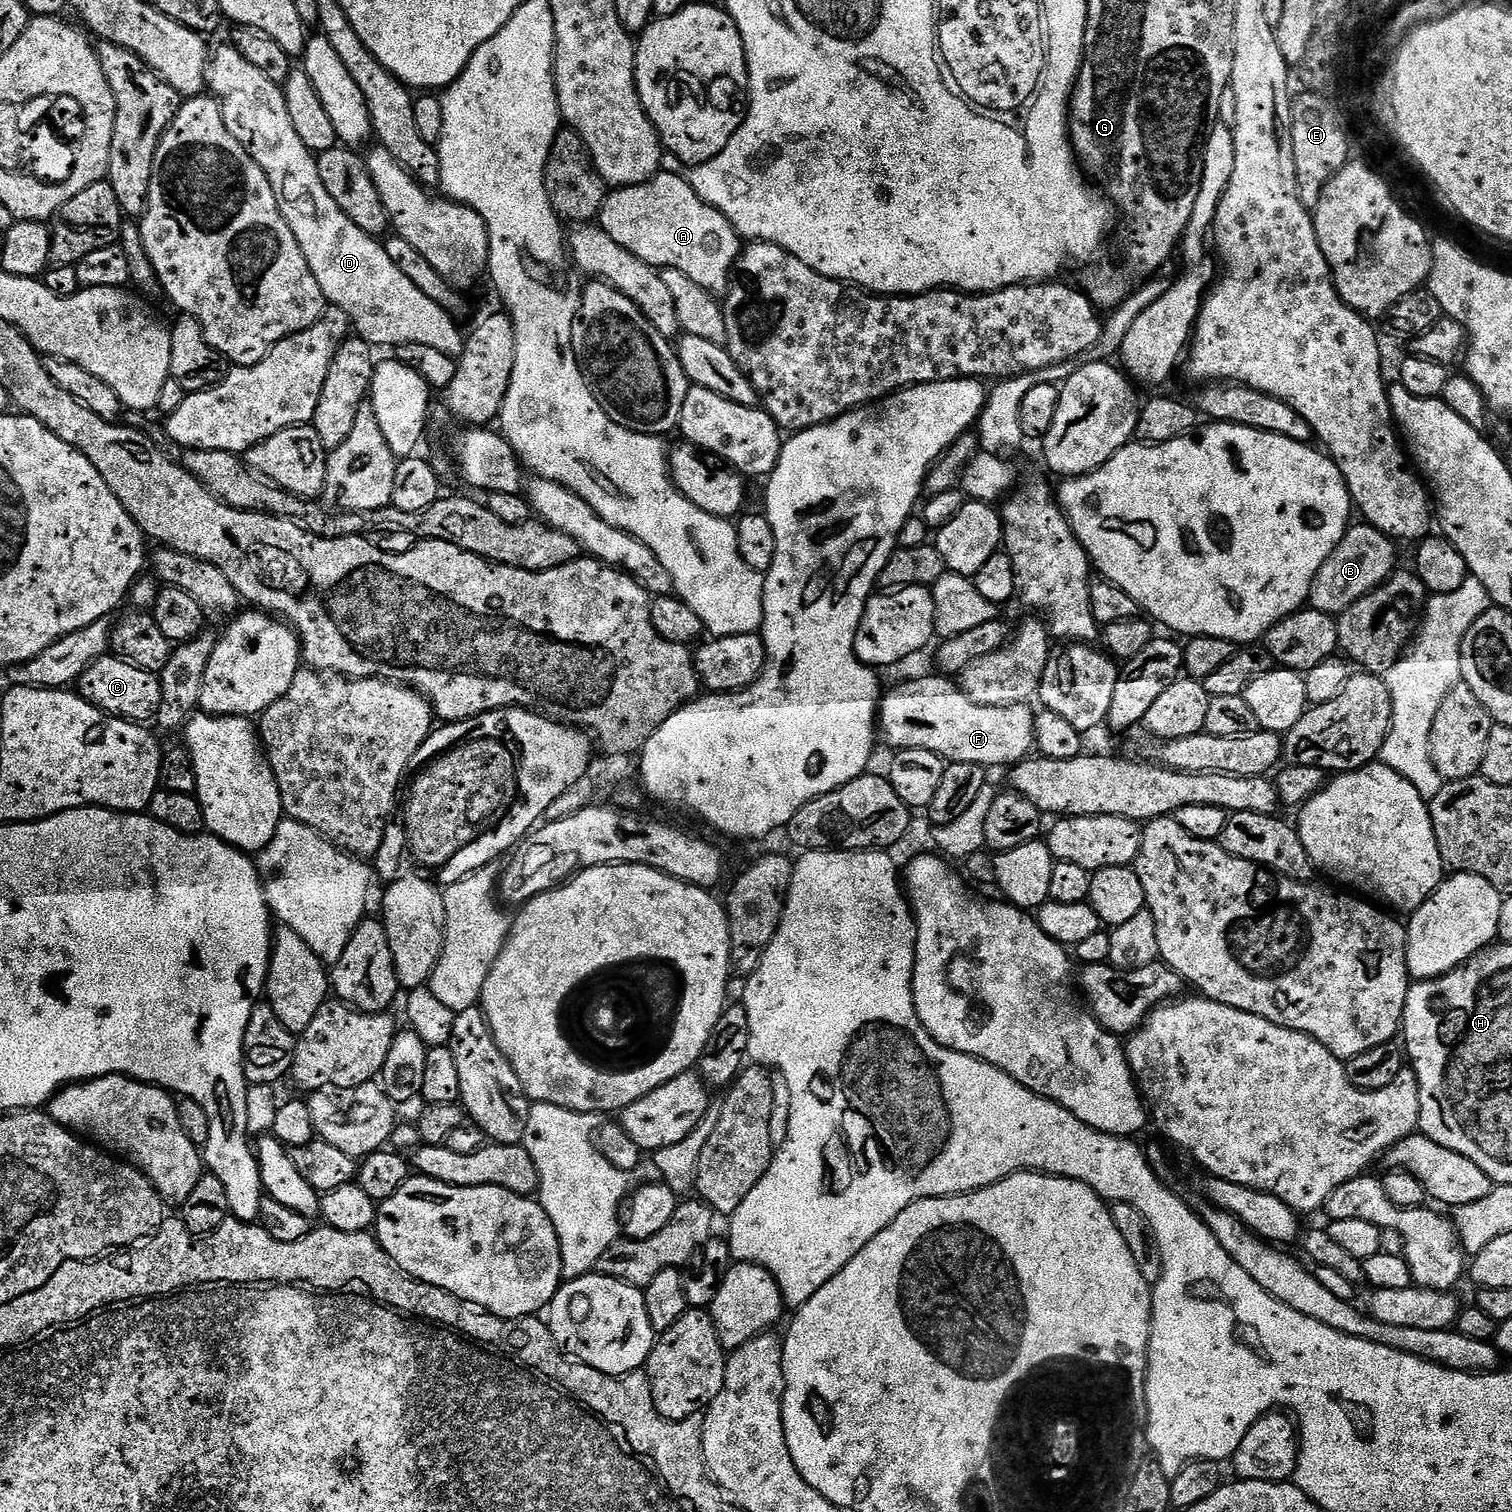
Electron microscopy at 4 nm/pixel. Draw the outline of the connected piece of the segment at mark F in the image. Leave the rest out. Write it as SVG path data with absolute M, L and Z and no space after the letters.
M943 674L920 676L897 686L893 692L883 693L878 713L878 732L892 750L917 748L930 750L946 762L981 764L986 770L1000 768L1003 764L1015 766L1029 759L1036 743L1036 712L1028 704L1014 706L982 706L974 702L949 677Z

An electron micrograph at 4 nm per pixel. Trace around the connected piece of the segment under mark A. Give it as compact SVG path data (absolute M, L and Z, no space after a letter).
M661 170L638 186L609 191L598 217L598 226L651 268L682 270L686 278L698 282L713 294L728 291L728 281L742 251L742 238L734 226L714 206L707 204L688 185L683 175Z

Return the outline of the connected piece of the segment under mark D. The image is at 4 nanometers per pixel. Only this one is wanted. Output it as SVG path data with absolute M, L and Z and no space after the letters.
M225 46L211 53L208 70L206 73L206 84L210 89L211 95L219 100L224 109L224 121L226 122L226 130L230 130L230 134L234 134L234 138L238 138L238 142L244 144L244 149L250 154L250 158L254 158L254 162L258 162L258 166L262 166L262 170L266 174L266 178L270 182L270 186L274 190L274 198L278 198L278 206L282 210L282 218L286 218L286 226L290 226L290 230L294 230L294 238L298 238L298 246L302 246L302 254L306 254L306 262L310 266L310 270L314 274L314 278L318 278L318 286L322 286L322 294L325 301L331 307L340 308L348 316L349 321L354 325L355 335L360 336L363 340L367 340L373 346L379 344L389 344L395 346L397 344L409 344L410 342L419 342L426 346L435 346L436 349L442 350L442 354L450 354L456 358L464 351L465 333L460 333L457 321L451 312L448 312L442 306L438 306L438 302L430 302L430 298L426 298L426 294L422 294L422 290L418 290L418 286L414 286L414 282L410 282L410 278L406 278L406 274L402 274L402 270L398 270L398 266L394 266L394 262L390 258L390 254L386 254L383 243L377 237L364 233L362 229L354 224L342 212L337 202L334 202L329 191L322 184L322 177L318 174L318 166L316 165L316 156L306 145L302 143L302 138L298 138L298 133L294 130L294 125L290 122L290 113L286 110L286 98L284 97L284 89L279 84L270 82L270 78L266 78L266 74L262 74L262 70L258 70L251 62L246 62L246 58L242 58L242 54L238 54L238 50L231 46Z

